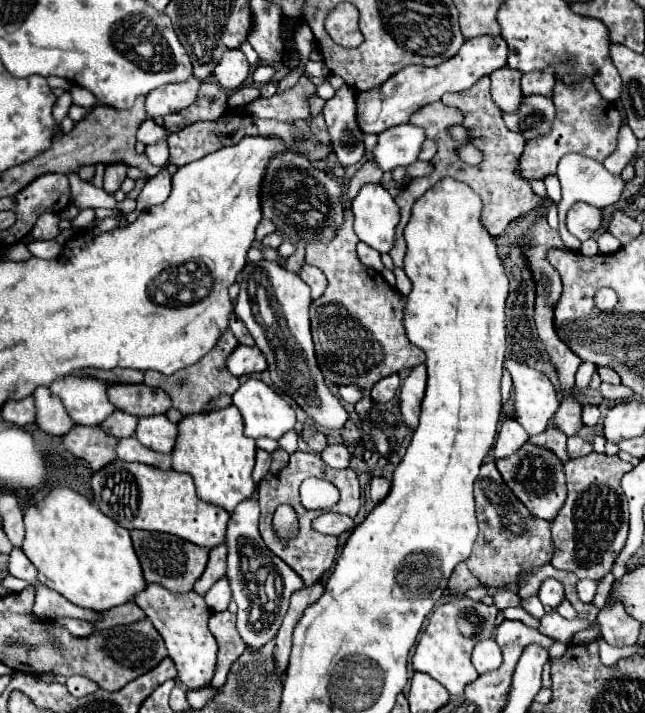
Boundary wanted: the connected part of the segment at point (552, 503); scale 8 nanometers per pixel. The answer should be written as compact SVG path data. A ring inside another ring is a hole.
M525 443L515 455L505 459L495 459L497 469L509 489L521 499L521 503L539 519L551 521L567 497L565 477L563 477L563 463L545 447L537 447L531 443Z

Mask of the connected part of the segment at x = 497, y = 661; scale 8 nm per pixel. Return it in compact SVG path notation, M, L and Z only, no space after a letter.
M493 639L479 641L473 649L471 661L477 669L477 673L487 673L487 667L499 667L501 665L501 649Z

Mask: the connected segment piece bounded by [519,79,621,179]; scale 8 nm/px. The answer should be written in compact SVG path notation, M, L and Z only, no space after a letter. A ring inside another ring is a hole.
M589 79L579 81L575 87L567 87L557 81L551 99L555 103L557 117L555 117L551 131L545 137L537 137L537 139L527 141L523 157L519 161L521 173L525 179L543 179L545 175L555 173L559 159L567 153L579 153L579 155L591 157L595 161L603 161L617 147L617 133L621 127L621 115L613 107L613 103L607 103L597 93L595 87L593 87L593 95L591 95L591 81Z

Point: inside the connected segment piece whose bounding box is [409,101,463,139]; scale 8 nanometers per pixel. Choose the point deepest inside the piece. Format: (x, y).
(436, 117)

